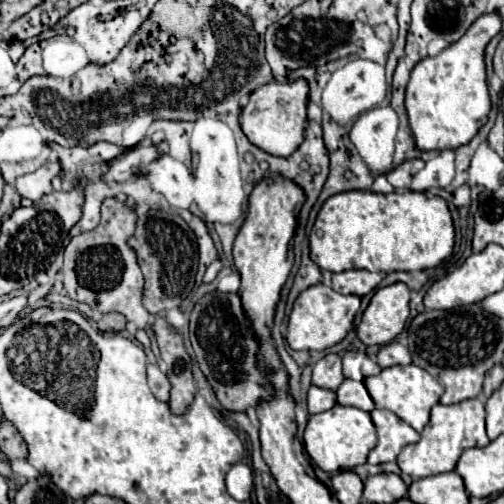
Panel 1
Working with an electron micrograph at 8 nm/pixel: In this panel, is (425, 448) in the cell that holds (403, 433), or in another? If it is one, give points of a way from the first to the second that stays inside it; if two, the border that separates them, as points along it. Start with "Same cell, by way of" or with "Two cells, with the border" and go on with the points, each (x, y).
Two cells, with the border (397, 462), (400, 451), (406, 445), (420, 441), (420, 433)

